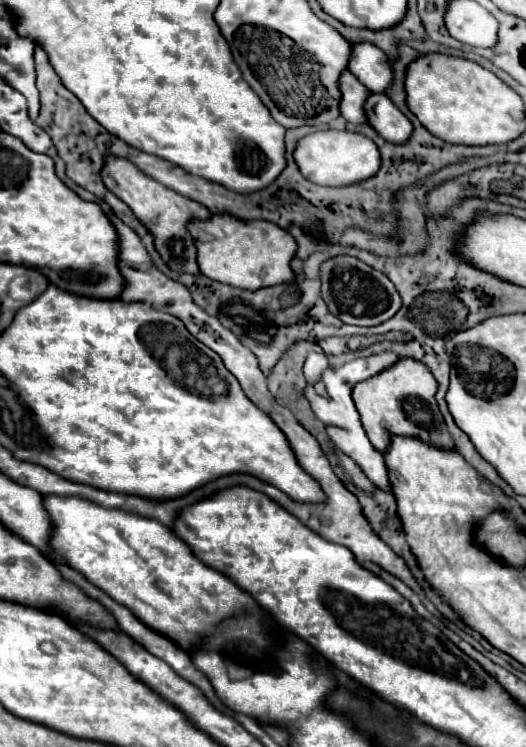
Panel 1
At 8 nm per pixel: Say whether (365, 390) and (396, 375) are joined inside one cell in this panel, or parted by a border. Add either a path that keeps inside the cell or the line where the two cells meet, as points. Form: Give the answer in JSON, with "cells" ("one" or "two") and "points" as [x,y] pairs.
{"cells":"one","points":[[370,395],[399,382]]}

